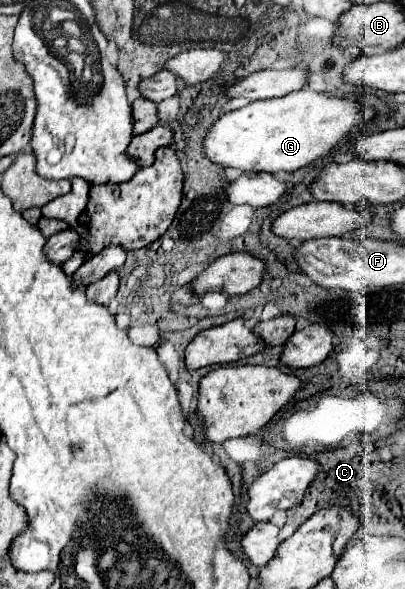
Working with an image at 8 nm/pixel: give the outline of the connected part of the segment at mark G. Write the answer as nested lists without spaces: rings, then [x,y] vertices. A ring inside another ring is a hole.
[[[300,89],[284,97],[254,101],[236,111],[224,113],[202,139],[202,151],[220,167],[234,167],[254,173],[296,171],[314,163],[316,159],[326,157],[342,139],[354,133],[356,125],[360,125],[364,119],[374,119],[372,107],[366,107],[364,113],[358,103],[348,99]]]

